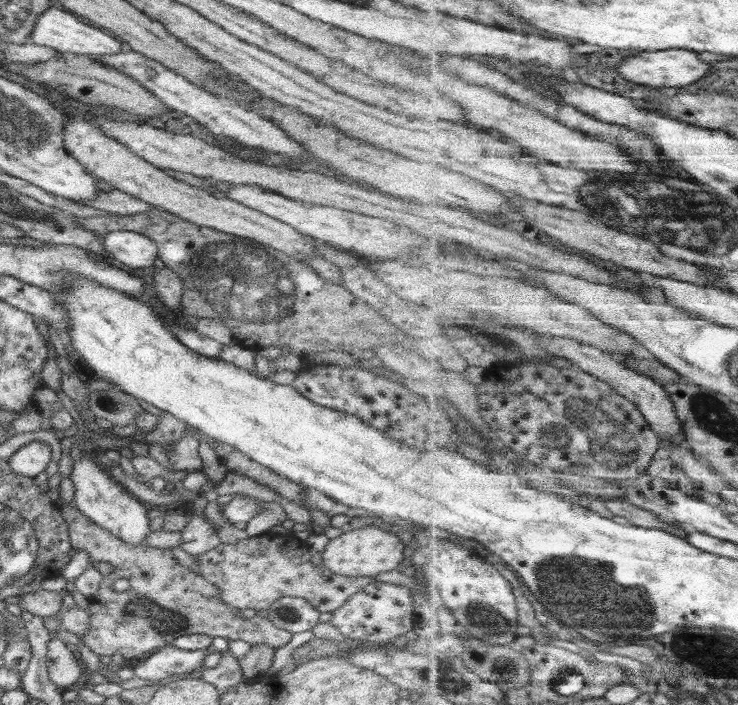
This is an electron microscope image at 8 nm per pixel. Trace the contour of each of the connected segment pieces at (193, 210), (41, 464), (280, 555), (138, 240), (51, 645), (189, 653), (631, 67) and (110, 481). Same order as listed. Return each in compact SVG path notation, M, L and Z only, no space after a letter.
M67 120L63 131L64 149L72 156L85 172L98 177L129 196L134 196L144 203L152 204L154 209L166 210L196 225L213 228L226 234L242 237L283 252L298 261L316 254L314 238L298 232L289 224L276 220L262 212L247 208L226 197L214 197L204 190L189 186L174 177L156 169L150 162L133 154L124 144L107 136L99 126L87 120Z
M34 440L14 452L8 461L15 473L35 478L46 470L51 460L50 446L44 441Z
M268 531L262 535L248 537L236 544L220 543L216 548L196 555L196 573L202 578L212 582L219 590L219 596L223 604L237 609L254 609L255 611L265 611L276 600L284 596L296 596L309 602L314 608L322 612L334 612L341 608L346 601L360 589L374 583L374 578L369 576L344 576L334 574L326 565L314 565L310 558L310 547L306 541L297 539L293 534L285 536Z
M119 230L103 235L104 249L109 258L128 270L152 266L159 257L157 244L142 233Z
M56 637L48 642L46 667L48 679L57 688L75 684L85 671L83 664L74 659L68 646Z
M167 645L137 663L133 669L135 676L140 679L159 682L173 675L189 674L201 670L205 658L208 656L210 653L206 648L203 650L181 650Z
M681 48L654 52L642 51L640 54L622 60L617 72L628 83L650 84L650 86L688 86L698 82L710 70L712 70L712 62L702 60L698 51Z
M83 453L72 464L69 474L74 484L74 502L76 508L94 521L94 524L110 531L126 543L146 545L146 535L150 535L151 508L119 484L104 467L98 465L91 456Z

